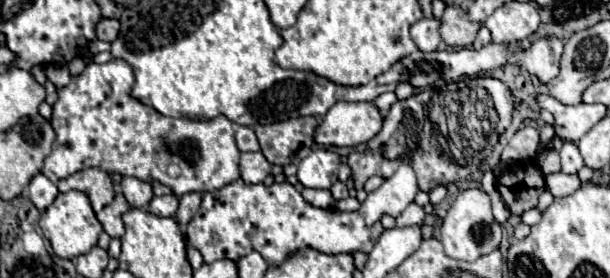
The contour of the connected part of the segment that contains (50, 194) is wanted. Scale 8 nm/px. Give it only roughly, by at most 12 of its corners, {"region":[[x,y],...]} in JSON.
{"region":[[38,173],[30,185],[30,201],[46,211],[58,195],[58,187]]}

